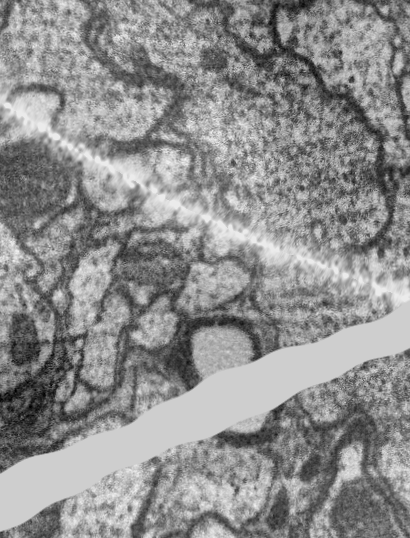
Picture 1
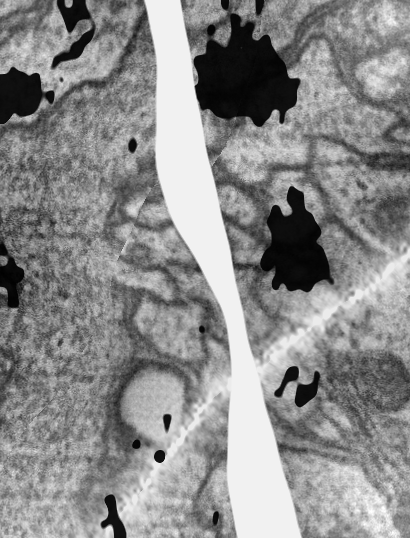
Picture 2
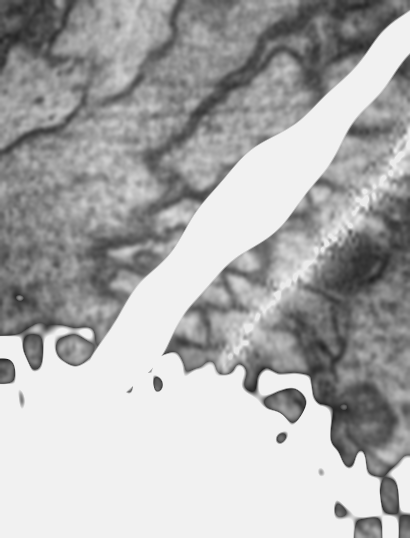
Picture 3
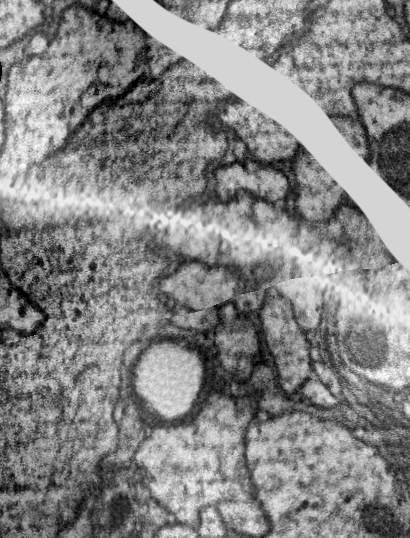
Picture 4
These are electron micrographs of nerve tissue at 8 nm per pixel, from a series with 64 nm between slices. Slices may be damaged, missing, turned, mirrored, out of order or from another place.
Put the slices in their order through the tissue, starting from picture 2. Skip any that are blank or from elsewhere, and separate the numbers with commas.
2, 3, 4, 1

